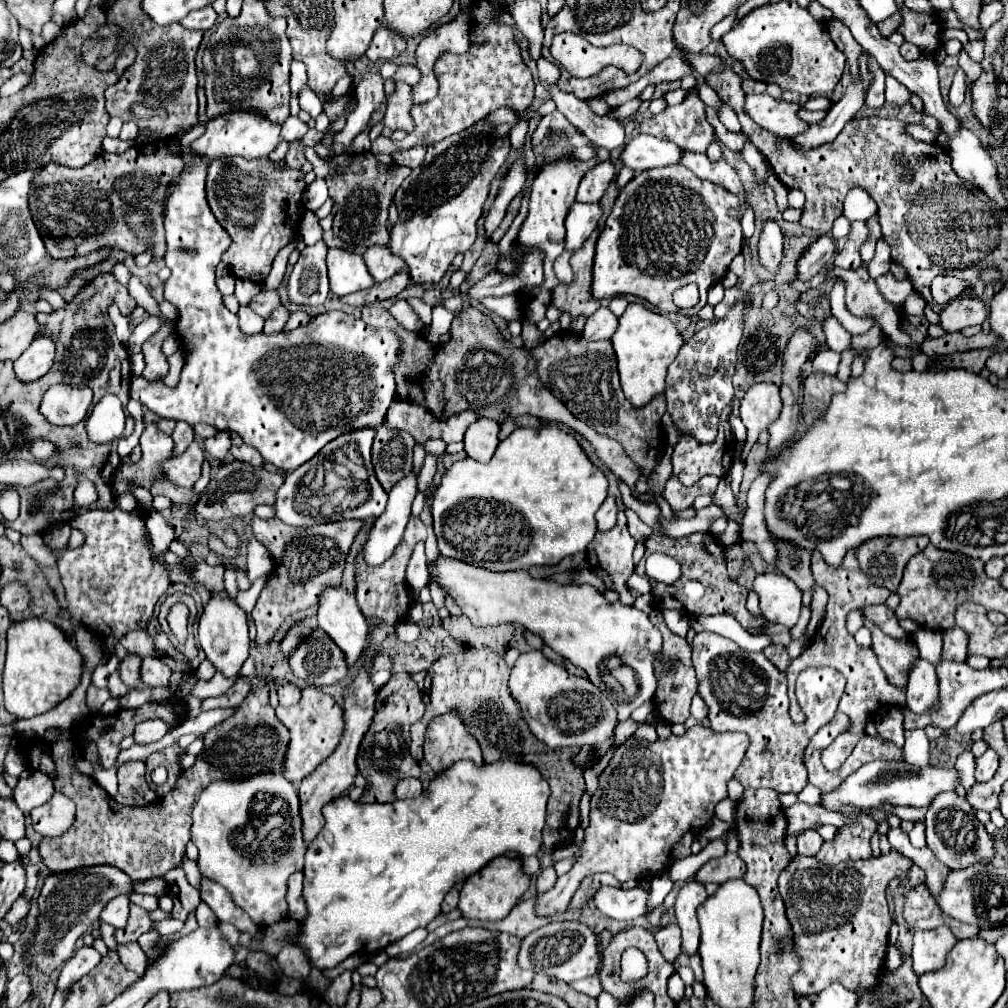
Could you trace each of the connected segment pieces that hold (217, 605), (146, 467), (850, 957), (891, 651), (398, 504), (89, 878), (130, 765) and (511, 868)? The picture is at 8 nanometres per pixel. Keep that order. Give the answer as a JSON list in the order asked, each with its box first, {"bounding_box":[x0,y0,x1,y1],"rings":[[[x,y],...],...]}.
[{"bounding_box":[199,592,249,676],"rings":[[[211,592],[209,602],[203,608],[203,614],[199,618],[199,642],[205,650],[207,658],[213,662],[213,666],[223,672],[225,676],[239,674],[241,664],[249,656],[249,632],[247,632],[247,620],[245,612],[239,608],[239,604],[225,592]]]},{"bounding_box":[115,424,175,482],"rings":[[[155,424],[147,426],[141,434],[141,460],[117,470],[115,480],[151,480],[151,482],[159,482],[165,480],[165,472],[161,472],[161,464],[169,458],[173,458],[173,448],[175,442],[173,438],[167,438],[167,434],[163,434],[161,430],[157,430]]]},{"bounding_box":[779,850,913,996],"rings":[[[897,850],[871,856],[869,860],[847,860],[845,864],[837,866],[817,864],[817,858],[807,856],[795,856],[791,860],[791,864],[779,876],[779,892],[793,932],[793,950],[799,958],[799,970],[791,976],[791,988],[797,996],[819,994],[833,982],[839,982],[851,992],[857,992],[857,988],[873,988],[877,984],[877,974],[885,962],[887,934],[893,924],[885,890],[893,878],[903,876],[911,866],[913,862],[907,856],[901,856]]]},{"bounding_box":[865,618,919,688],"rings":[[[865,618],[865,626],[871,630],[871,636],[873,636],[871,648],[875,650],[885,676],[889,676],[889,682],[895,688],[905,688],[907,686],[907,668],[919,656],[915,642],[913,640],[895,640],[891,636],[885,636],[867,618]]]},{"bounding_box":[365,474,417,564],"rings":[[[417,474],[401,478],[393,490],[389,492],[389,502],[385,512],[375,520],[369,540],[365,544],[365,562],[367,564],[383,564],[401,542],[405,524],[411,516],[411,504],[417,494]]]},{"bounding_box":[27,866,133,974],"rings":[[[89,866],[69,872],[53,872],[51,876],[47,876],[39,894],[39,928],[35,932],[31,952],[27,954],[27,962],[37,966],[45,974],[53,972],[57,966],[73,956],[77,938],[83,936],[99,920],[105,904],[113,896],[129,896],[131,892],[133,880],[115,866]]]},{"bounding_box":[115,762,157,806],"rings":[[[125,762],[117,770],[119,792],[115,800],[123,806],[149,806],[157,800],[157,792],[145,780],[145,762]]]},{"bounding_box":[459,856,531,922],"rings":[[[509,856],[495,858],[481,872],[465,880],[461,888],[461,898],[459,898],[459,908],[463,912],[463,918],[491,920],[491,922],[505,918],[511,912],[511,908],[517,904],[517,900],[527,892],[529,884],[531,884],[531,876],[523,872],[521,858],[509,858]]]}]

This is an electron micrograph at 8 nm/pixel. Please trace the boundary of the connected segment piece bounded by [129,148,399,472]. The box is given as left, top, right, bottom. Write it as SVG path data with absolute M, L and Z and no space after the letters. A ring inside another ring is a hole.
M189 148L181 158L185 160L185 166L177 178L177 188L173 188L165 206L165 236L167 250L171 252L165 254L165 264L171 270L171 278L165 282L165 300L171 302L179 314L175 320L175 334L185 354L185 366L181 370L181 382L175 388L168 388L162 380L149 382L142 376L133 376L130 397L161 418L183 420L191 426L203 422L223 432L235 432L245 444L257 448L265 462L293 472L311 460L333 438L353 428L381 424L395 396L393 364L399 354L397 336L387 328L371 328L363 320L341 310L317 314L307 326L291 332L241 332L237 314L231 314L223 306L223 294L215 284L215 266L221 262L223 252L231 246L231 238L215 220L207 204L205 178L209 162L199 156L195 158ZM179 248L189 248L197 254L175 254Z

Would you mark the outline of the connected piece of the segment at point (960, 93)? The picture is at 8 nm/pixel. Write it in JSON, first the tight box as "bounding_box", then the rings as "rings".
{"bounding_box":[949,68,967,108],"rings":[[[957,68],[955,78],[953,78],[953,84],[951,84],[951,92],[949,92],[949,102],[951,102],[951,106],[953,106],[953,108],[961,106],[961,102],[963,102],[965,88],[967,88],[967,86],[965,86],[965,80],[967,80],[965,72],[963,72],[961,68]]]}

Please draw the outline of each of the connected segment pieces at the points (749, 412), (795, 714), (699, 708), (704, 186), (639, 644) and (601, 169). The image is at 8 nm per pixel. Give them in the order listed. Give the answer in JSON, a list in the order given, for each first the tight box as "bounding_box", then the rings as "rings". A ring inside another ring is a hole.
[{"bounding_box":[734,382,781,460],"rings":[[[759,382],[745,392],[739,414],[747,428],[747,439],[743,449],[737,451],[734,459],[746,460],[759,432],[767,430],[769,424],[779,418],[779,412],[781,412],[779,386],[771,382]]]},{"bounding_box":[789,686,806,723],"rings":[[[789,686],[789,698],[791,698],[789,708],[791,719],[795,723],[804,722],[806,717],[805,714],[802,712],[800,706],[798,705],[797,700],[795,700],[795,694],[793,694],[793,686]]]},{"bounding_box":[691,694,707,720],"rings":[[[695,694],[695,696],[693,696],[691,716],[693,716],[695,720],[703,720],[703,718],[707,718],[707,706],[705,706],[705,702],[703,702],[703,698],[701,698],[699,694]]]},{"bounding_box":[593,164,743,314],"rings":[[[681,164],[637,174],[621,190],[597,240],[593,296],[603,300],[615,294],[633,294],[645,298],[661,312],[697,314],[707,304],[709,288],[721,282],[731,260],[743,250],[739,220],[727,214],[733,206],[739,206],[735,194],[707,180],[697,180],[697,176]],[[689,282],[699,286],[701,298],[693,308],[679,310],[671,294]]]},{"bounding_box":[435,556,663,720],"rings":[[[443,556],[437,560],[435,580],[455,598],[463,614],[473,620],[475,626],[515,622],[539,634],[549,648],[571,660],[571,664],[583,668],[597,688],[617,700],[615,710],[619,720],[627,720],[637,706],[653,698],[653,692],[657,690],[653,662],[661,654],[663,638],[649,622],[649,616],[635,606],[625,606],[621,602],[611,604],[589,584],[563,586],[549,580],[535,580],[525,570],[489,572]],[[621,664],[635,670],[635,694],[627,694],[625,688],[609,674],[611,668]]]},{"bounding_box":[577,160,615,204],"rings":[[[605,160],[603,164],[597,164],[597,168],[591,168],[577,190],[577,202],[589,202],[589,204],[597,204],[601,200],[601,196],[605,194],[607,186],[613,182],[615,178],[615,166],[611,160]]]}]

